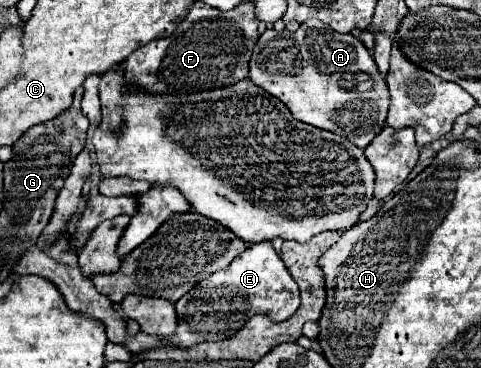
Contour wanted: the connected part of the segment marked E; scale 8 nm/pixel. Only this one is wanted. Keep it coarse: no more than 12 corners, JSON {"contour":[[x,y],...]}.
{"contour":[[269,241],[177,301],[175,347],[233,337],[299,307]]}

